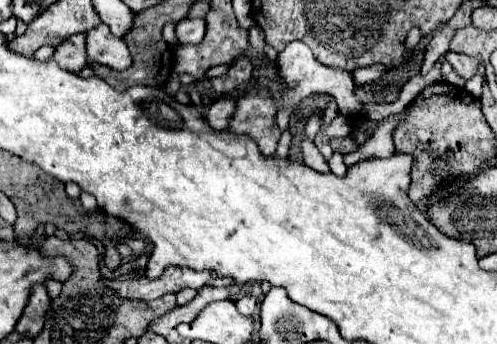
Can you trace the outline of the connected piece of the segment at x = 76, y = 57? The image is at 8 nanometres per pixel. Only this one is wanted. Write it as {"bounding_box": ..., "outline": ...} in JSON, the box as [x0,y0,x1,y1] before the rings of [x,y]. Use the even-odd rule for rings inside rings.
{"bounding_box":[54,34,88,74],"outline":[[[74,34],[74,36],[70,36],[70,40],[66,40],[66,44],[56,46],[54,60],[56,60],[62,68],[78,74],[78,72],[88,64],[86,34]]]}

